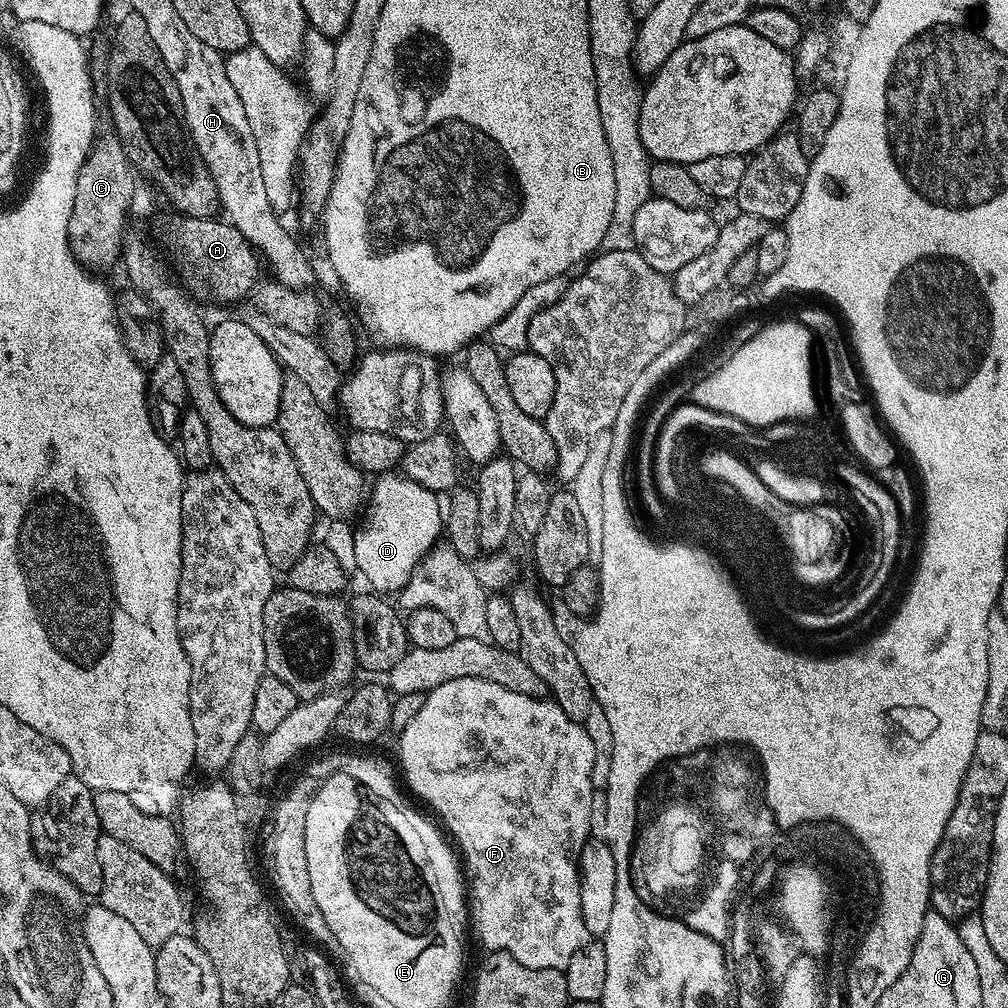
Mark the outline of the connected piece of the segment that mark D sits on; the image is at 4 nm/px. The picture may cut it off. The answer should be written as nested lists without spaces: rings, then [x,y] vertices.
[[[394,472],[391,473],[383,473],[382,475],[379,475],[377,477],[378,482],[376,481],[373,483],[370,497],[368,500],[368,505],[366,508],[366,513],[368,512],[368,518],[364,519],[361,526],[358,526],[355,529],[355,546],[354,546],[354,552],[355,552],[355,567],[357,568],[357,571],[361,571],[363,576],[368,580],[369,584],[367,584],[373,591],[376,591],[380,594],[394,594],[397,593],[401,588],[404,588],[406,582],[409,581],[409,578],[411,578],[413,574],[413,570],[416,569],[417,565],[421,563],[421,561],[432,551],[432,549],[437,545],[437,540],[440,536],[443,535],[444,532],[444,510],[440,501],[440,504],[438,502],[439,497],[437,496],[437,493],[432,491],[432,489],[425,487],[424,484],[421,484],[420,481],[411,480],[408,477],[397,474]]]

